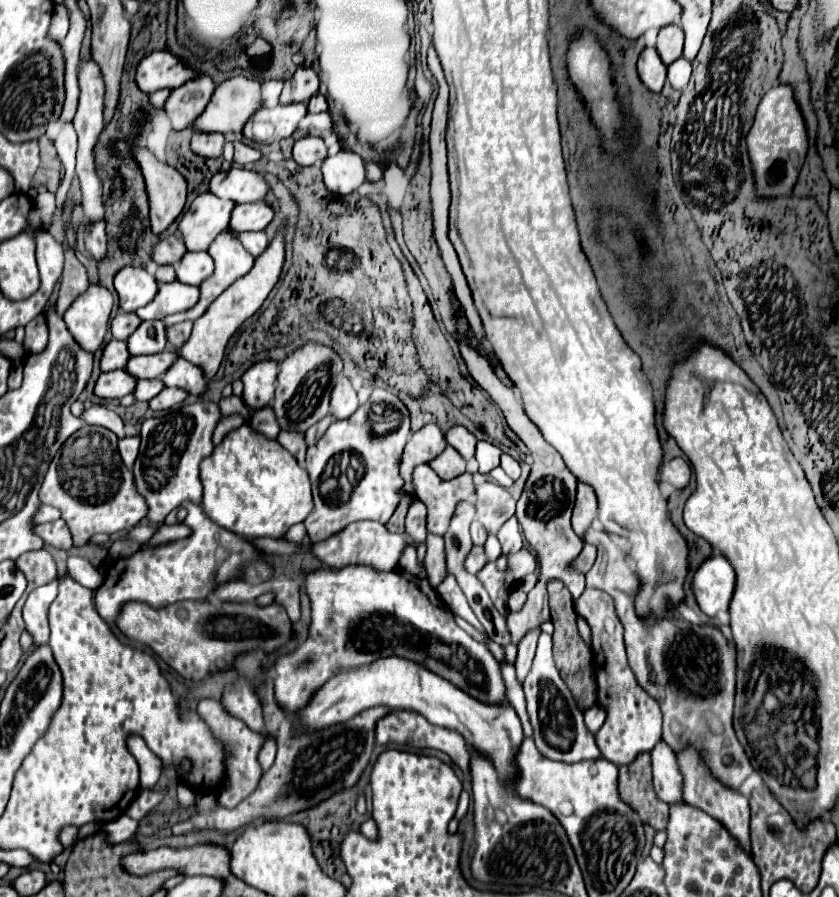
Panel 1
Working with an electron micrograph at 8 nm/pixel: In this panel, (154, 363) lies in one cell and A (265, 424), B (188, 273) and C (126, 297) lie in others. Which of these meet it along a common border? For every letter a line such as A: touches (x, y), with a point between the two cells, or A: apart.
A: apart
B: apart
C: apart

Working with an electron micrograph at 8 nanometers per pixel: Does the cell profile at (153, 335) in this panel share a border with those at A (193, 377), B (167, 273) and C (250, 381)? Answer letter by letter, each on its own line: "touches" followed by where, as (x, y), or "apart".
A: apart
B: apart
C: apart

